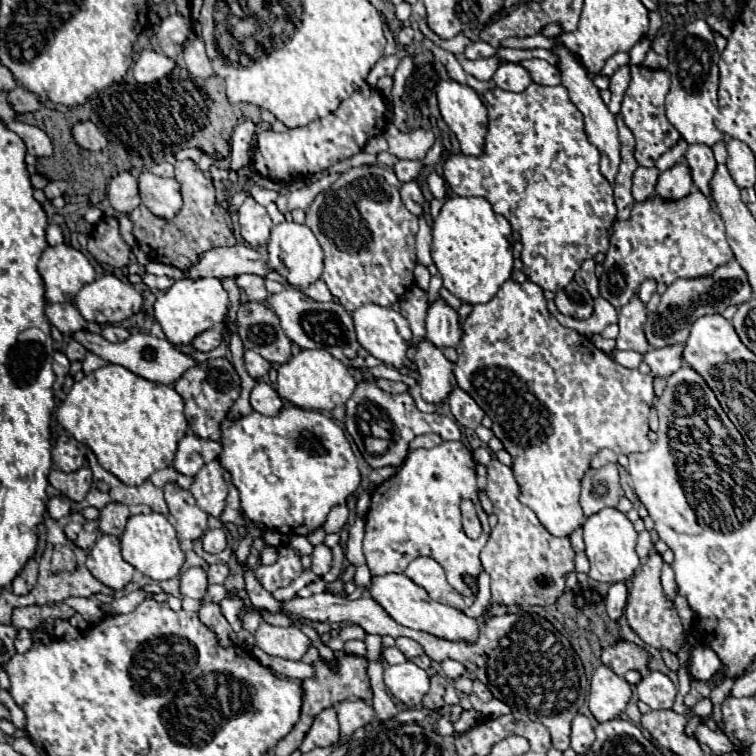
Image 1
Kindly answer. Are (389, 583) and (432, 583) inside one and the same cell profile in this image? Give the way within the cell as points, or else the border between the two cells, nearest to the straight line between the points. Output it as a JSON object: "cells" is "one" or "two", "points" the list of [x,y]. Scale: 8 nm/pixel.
{"cells":"two","points":[[404,573],[414,584],[424,589],[425,593],[428,593],[428,596],[433,601],[463,611]]}

